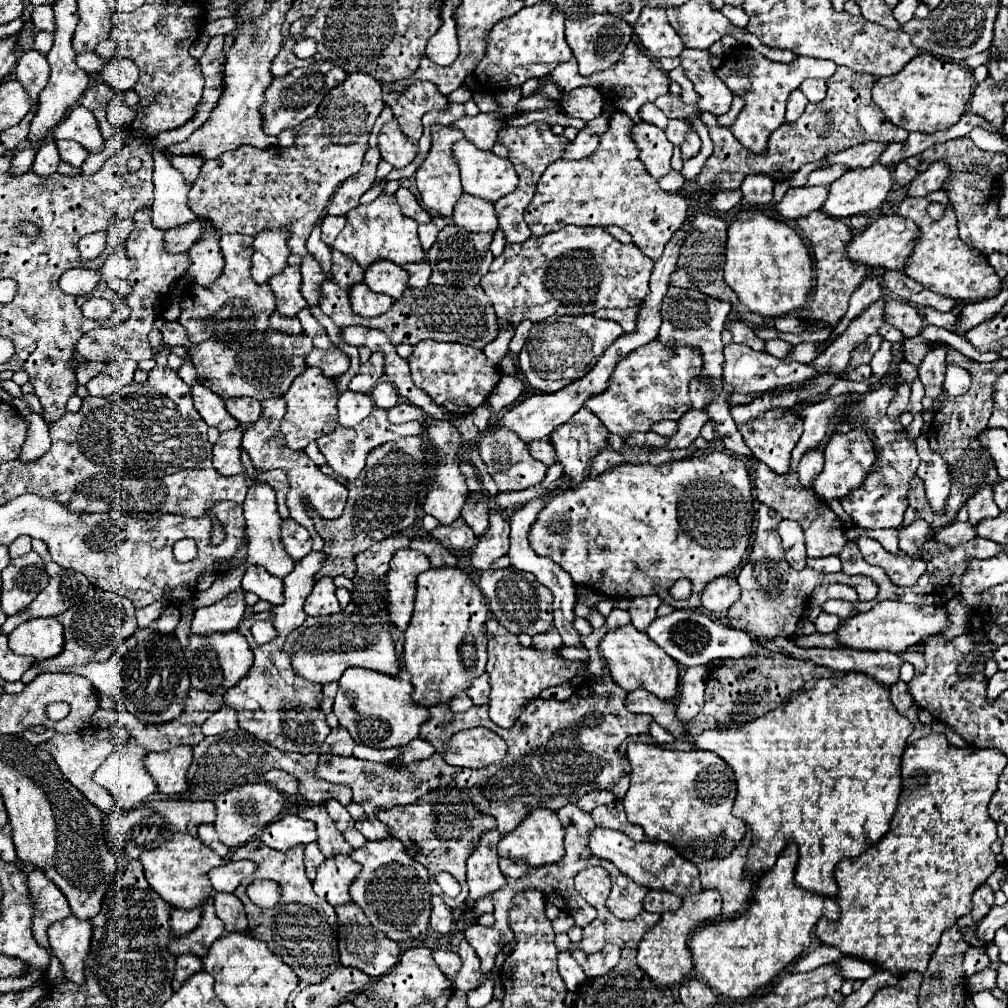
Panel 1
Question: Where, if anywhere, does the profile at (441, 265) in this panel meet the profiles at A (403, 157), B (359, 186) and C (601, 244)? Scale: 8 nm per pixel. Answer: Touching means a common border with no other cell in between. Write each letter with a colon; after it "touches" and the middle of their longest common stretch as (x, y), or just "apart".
A: apart
B: apart
C: touches (486, 272)

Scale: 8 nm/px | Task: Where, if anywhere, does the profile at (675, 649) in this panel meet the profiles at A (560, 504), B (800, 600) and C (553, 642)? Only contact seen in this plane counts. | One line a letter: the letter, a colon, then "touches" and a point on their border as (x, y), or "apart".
A: touches (687, 609)
B: touches (741, 629)
C: apart

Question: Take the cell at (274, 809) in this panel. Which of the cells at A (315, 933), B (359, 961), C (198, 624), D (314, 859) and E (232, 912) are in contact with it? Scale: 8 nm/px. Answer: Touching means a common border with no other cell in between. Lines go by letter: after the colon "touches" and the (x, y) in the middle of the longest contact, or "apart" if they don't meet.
A: touches (244, 844)
B: apart
C: apart
D: apart
E: apart

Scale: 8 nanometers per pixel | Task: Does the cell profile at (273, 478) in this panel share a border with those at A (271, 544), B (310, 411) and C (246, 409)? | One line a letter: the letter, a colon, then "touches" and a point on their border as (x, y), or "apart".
A: touches (275, 496)
B: apart
C: apart

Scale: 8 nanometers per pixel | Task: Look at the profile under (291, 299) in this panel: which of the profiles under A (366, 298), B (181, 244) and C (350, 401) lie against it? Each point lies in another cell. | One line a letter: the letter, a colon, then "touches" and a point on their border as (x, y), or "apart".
A: apart
B: apart
C: apart

